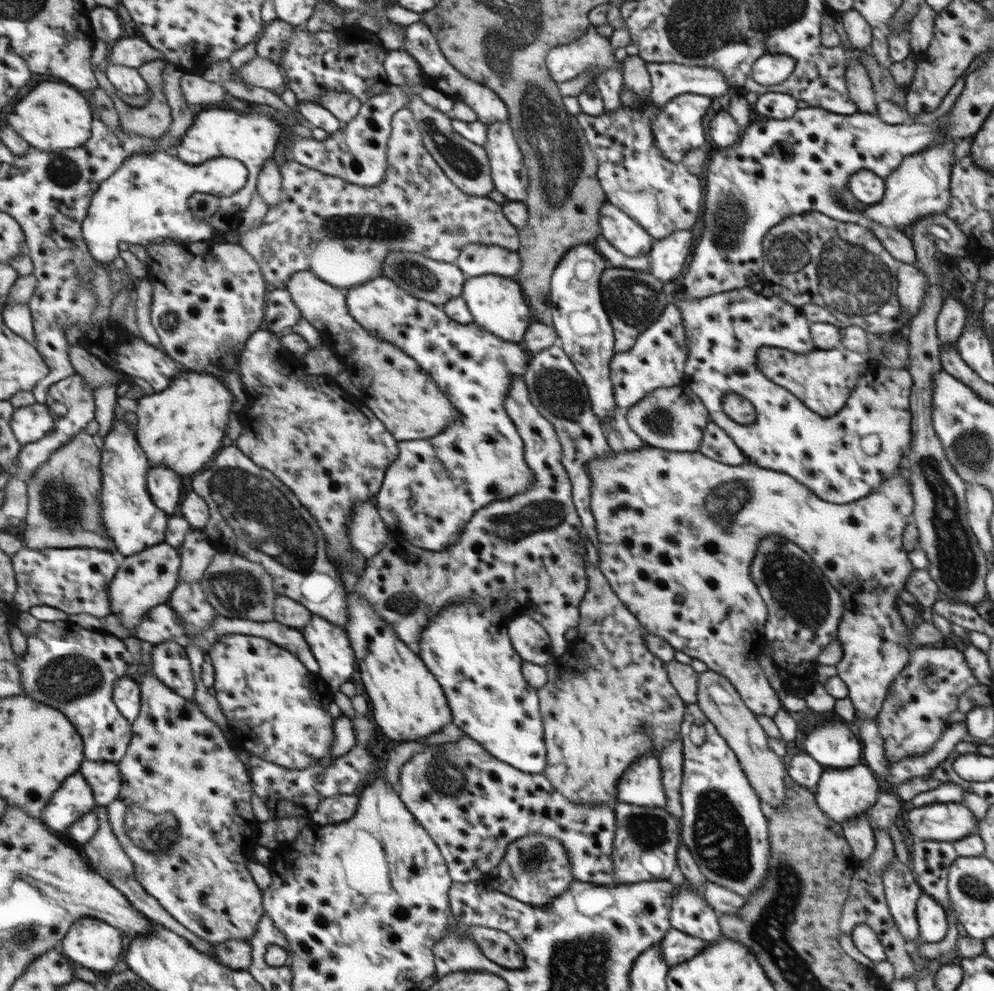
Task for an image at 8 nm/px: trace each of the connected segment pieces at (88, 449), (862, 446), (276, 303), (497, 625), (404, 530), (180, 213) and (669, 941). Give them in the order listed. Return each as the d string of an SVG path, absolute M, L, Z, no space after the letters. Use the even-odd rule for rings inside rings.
M88 430L80 431L74 435L72 441L56 451L36 475L26 479L29 485L29 518L27 520L24 536L24 546L33 550L44 548L98 548L102 551L113 553L120 564L124 556L119 552L118 543L112 539L105 526L103 495L105 494L105 482L103 472L103 449L98 446L96 436L92 436Z
M764 283L760 294L752 288L708 298L674 294L685 321L686 340L690 340L690 358L686 359L685 366L686 380L692 386L690 392L710 408L714 423L725 429L748 458L747 462L788 474L831 504L865 499L866 494L870 495L884 479L898 471L898 465L912 446L913 376L908 369L867 368L846 399L842 414L824 420L810 412L787 388L768 380L757 364L756 352L762 346L786 348L795 353L816 350L805 313L773 292L770 296L770 292ZM724 394L738 394L752 402L758 412L756 422L742 426L730 420L722 409Z
M288 288L272 289L266 311L266 330L285 334L296 327L296 324L300 324L303 317L302 309L296 304L294 295Z
M458 602L446 606L434 619L431 619L429 626L422 632L417 654L425 661L429 671L445 690L453 713L452 722L460 730L482 743L484 748L505 764L521 769L522 772L542 774L546 769L547 761L538 696L530 696L530 690L526 690L529 682L526 682L526 676L522 676L523 670L520 670L523 658L520 658L507 634L506 625L510 619L502 616L505 612L502 608L498 606L494 608L484 610L472 602Z
M378 278L370 284L362 284L347 291L346 306L350 315L378 336L408 353L422 368L430 372L438 388L452 396L450 403L462 408L460 422L454 420L446 432L420 441L400 442L400 455L386 471L384 484L376 497L376 507L381 520L390 528L393 535L401 536L414 547L425 550L446 550L458 542L466 522L474 516L476 510L484 508L490 502L512 499L524 495L533 488L534 472L526 464L523 455L523 440L509 414L502 408L506 395L510 392L510 383L514 377L523 378L529 366L528 353L521 344L506 342L486 328L474 322L458 324L442 306L430 301L414 298L390 278Z
M165 151L132 156L116 175L102 183L92 199L89 218L84 222L90 252L100 263L108 264L118 258L118 246L122 242L148 246L156 239L213 240L217 233L214 222L198 220L190 207L190 198L198 193L224 198L234 196L246 187L250 174L244 162L229 157L191 165Z
M672 927L658 945L664 960L666 960L665 964L669 966L669 969L672 969L678 964L683 964L690 957L696 956L710 944L712 942L688 936L688 934L684 934L682 931Z

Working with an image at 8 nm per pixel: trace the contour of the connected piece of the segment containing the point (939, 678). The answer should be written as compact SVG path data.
M933 645L914 649L910 655L909 663L904 671L890 683L889 692L882 705L881 712L877 715L876 724L885 741L885 756L889 757L889 763L900 762L902 758L924 756L934 748L940 734L950 725L948 718L958 708L959 696L968 688L978 685L974 678L964 653L956 647Z

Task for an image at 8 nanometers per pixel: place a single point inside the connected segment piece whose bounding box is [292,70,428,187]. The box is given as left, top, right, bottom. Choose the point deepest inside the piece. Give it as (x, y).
(358, 153)

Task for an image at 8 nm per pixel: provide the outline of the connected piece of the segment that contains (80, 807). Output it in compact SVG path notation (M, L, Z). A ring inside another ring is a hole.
M82 772L72 775L44 809L44 821L56 831L68 832L78 820L99 808L90 780Z

